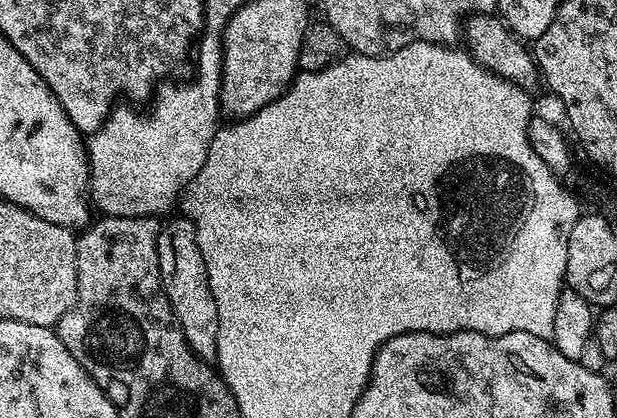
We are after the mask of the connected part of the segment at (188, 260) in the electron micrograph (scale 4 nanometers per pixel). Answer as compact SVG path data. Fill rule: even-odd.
M184 216L173 218L169 223L166 221L159 232L157 251L161 283L173 309L175 324L183 332L195 356L212 363L219 344L219 308L215 308L215 296L211 296L207 264L203 264L203 252L197 243L193 223Z

